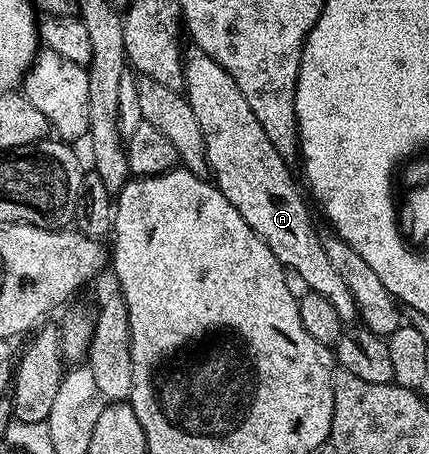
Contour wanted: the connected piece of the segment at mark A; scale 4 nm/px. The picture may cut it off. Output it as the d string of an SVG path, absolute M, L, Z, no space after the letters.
M196 58L185 59L183 94L189 100L191 109L195 109L199 129L203 129L205 156L209 162L212 182L217 184L223 197L227 197L227 201L231 201L231 205L239 209L243 221L247 221L247 225L255 229L257 236L268 245L271 253L275 253L282 267L297 270L307 281L310 291L319 293L319 297L327 297L327 301L331 301L332 307L337 310L342 321L349 321L349 318L357 315L357 302L351 297L351 289L347 289L347 281L339 277L335 265L331 265L331 261L327 261L327 253L323 253L318 228L313 228L313 223L309 220L310 204L303 191L301 196L301 191L297 188L292 173L289 172L290 164L278 153L275 145L271 145L267 133L263 133L263 125L259 125L259 117L251 113L251 105L247 105L247 97L239 93L239 85L235 85L235 77L231 77L231 73L227 73L227 69L223 69L223 65L219 65L213 59Z

